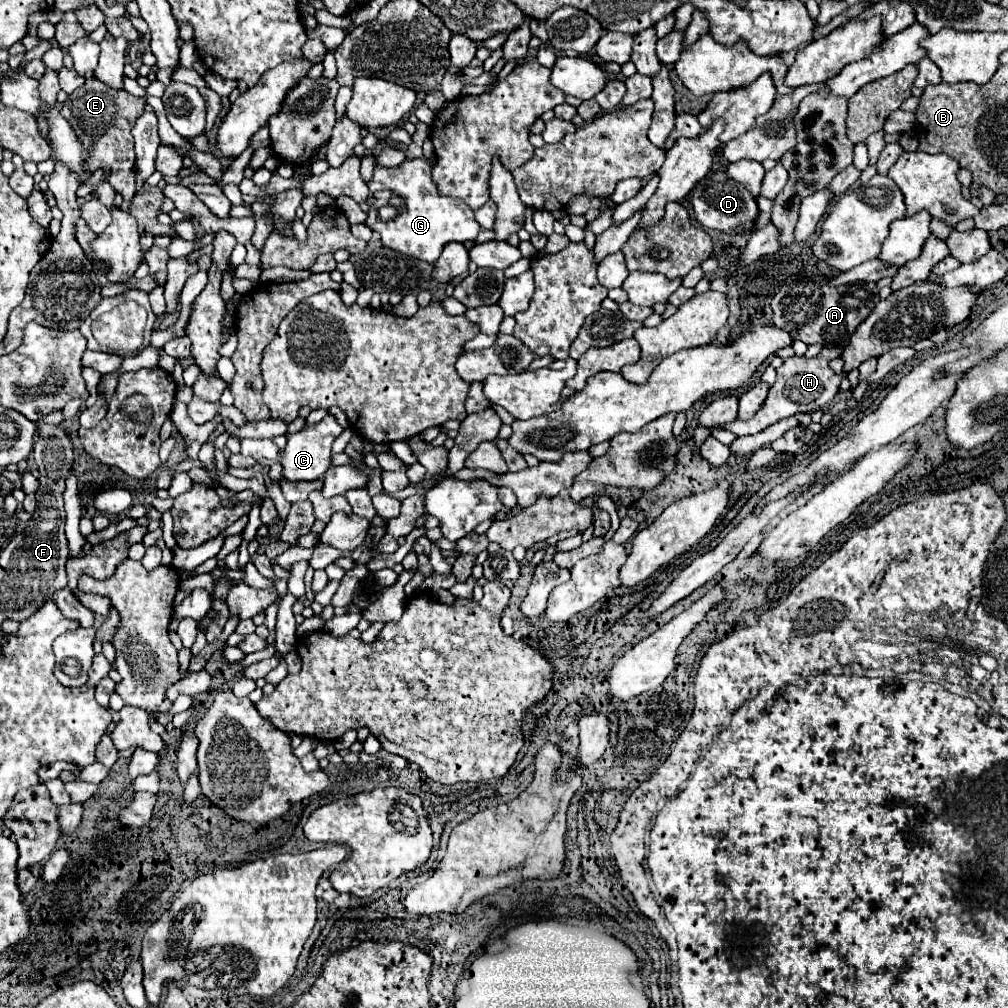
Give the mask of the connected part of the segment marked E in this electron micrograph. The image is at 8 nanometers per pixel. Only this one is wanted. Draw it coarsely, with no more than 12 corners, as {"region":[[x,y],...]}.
{"region":[[91,77],[61,105],[87,167],[135,195],[131,129],[147,101]]}

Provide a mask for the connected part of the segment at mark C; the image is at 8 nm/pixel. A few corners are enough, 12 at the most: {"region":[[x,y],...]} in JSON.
{"region":[[333,415],[287,435],[283,477],[315,481],[343,433]]}

